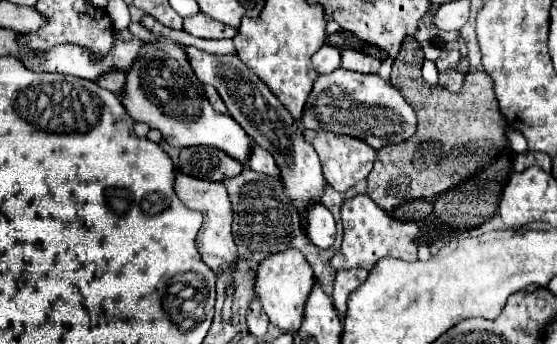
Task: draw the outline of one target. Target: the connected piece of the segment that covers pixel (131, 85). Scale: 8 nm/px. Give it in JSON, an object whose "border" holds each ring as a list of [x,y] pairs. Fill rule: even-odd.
{"border":[[[156,40],[156,44],[140,56],[140,64],[128,72],[126,86],[128,90],[124,92],[122,102],[128,114],[134,120],[150,124],[150,128],[160,130],[170,146],[212,146],[242,164],[248,162],[254,146],[252,138],[232,116],[220,114],[210,106],[202,84],[192,76],[192,68],[188,68],[182,46],[172,44],[172,40]]]}

